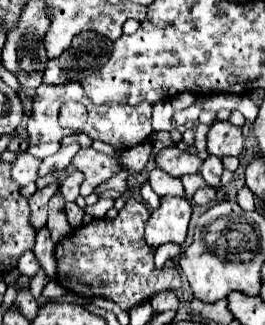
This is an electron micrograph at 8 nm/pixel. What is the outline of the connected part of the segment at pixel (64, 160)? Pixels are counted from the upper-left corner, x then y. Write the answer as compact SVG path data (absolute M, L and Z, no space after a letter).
M77 142L67 144L67 146L63 144L57 154L43 160L43 164L39 168L39 176L45 176L47 172L55 172L55 170L65 170L79 150L81 150L81 144L77 144Z

